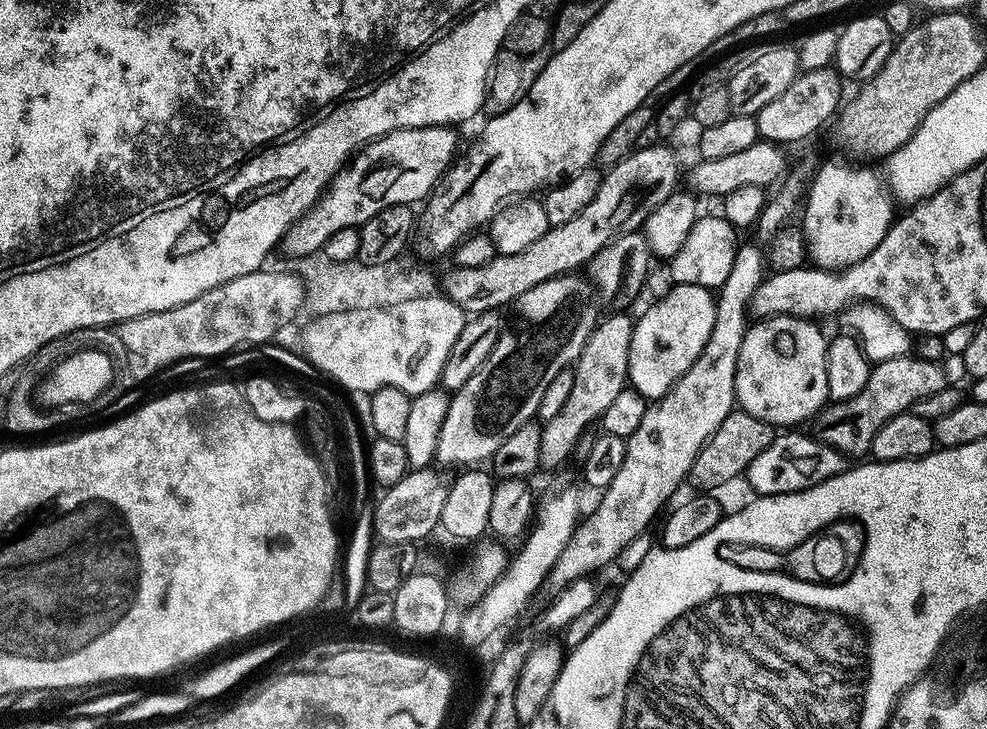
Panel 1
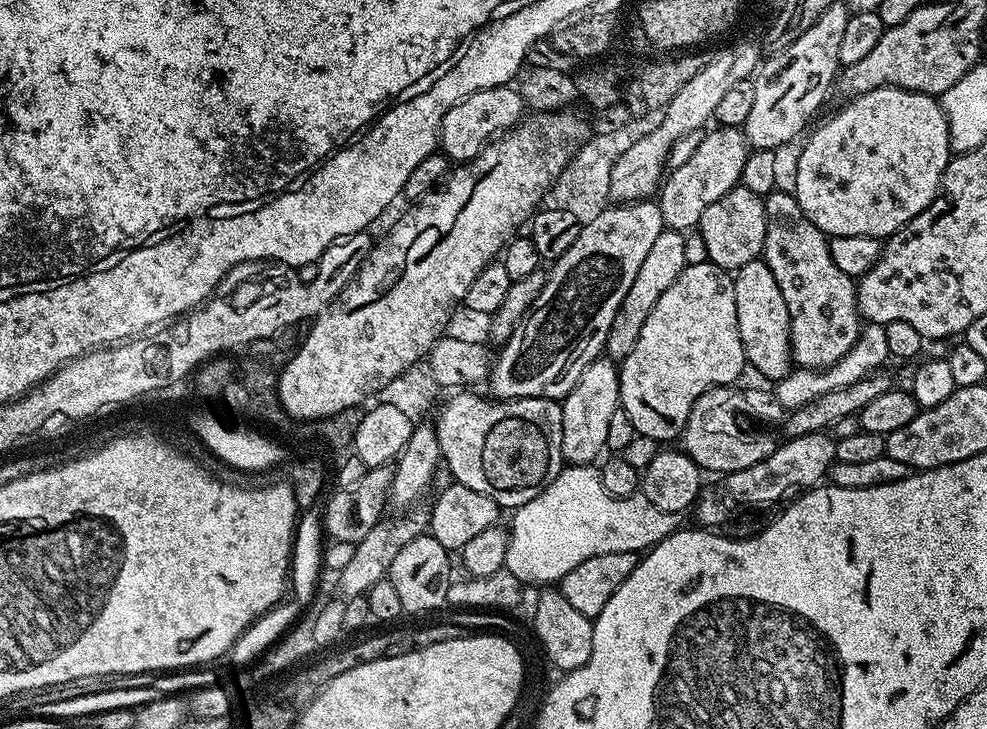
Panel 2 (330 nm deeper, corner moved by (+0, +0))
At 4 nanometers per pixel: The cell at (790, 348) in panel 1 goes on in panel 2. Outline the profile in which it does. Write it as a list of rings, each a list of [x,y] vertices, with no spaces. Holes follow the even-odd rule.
[[[764,259],[746,262],[735,273],[738,334],[742,338],[744,359],[769,382],[775,382],[793,371],[792,318],[782,296],[782,290]]]

